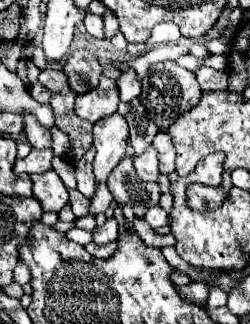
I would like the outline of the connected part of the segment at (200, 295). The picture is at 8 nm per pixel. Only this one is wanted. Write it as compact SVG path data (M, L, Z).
M188 283L188 285L176 285L178 287L178 295L182 295L184 299L188 299L190 303L198 303L200 307L206 307L208 301L208 289L204 283Z

